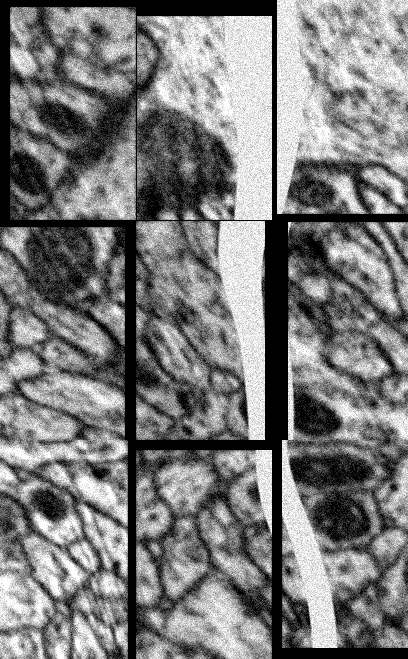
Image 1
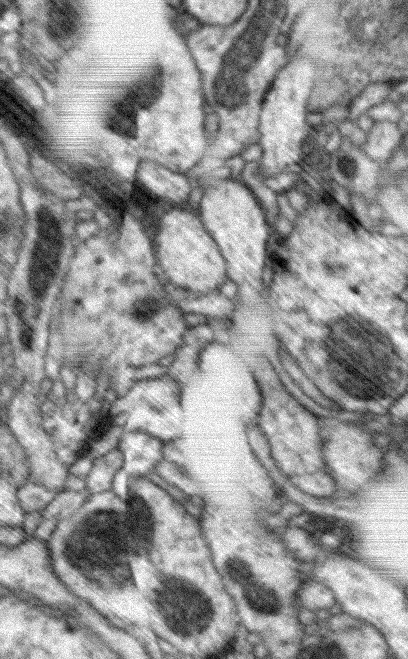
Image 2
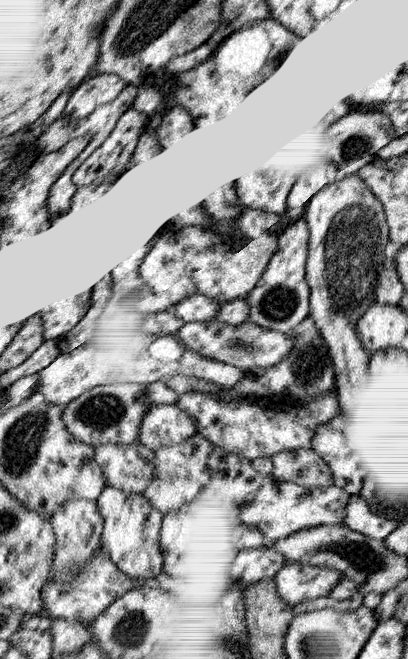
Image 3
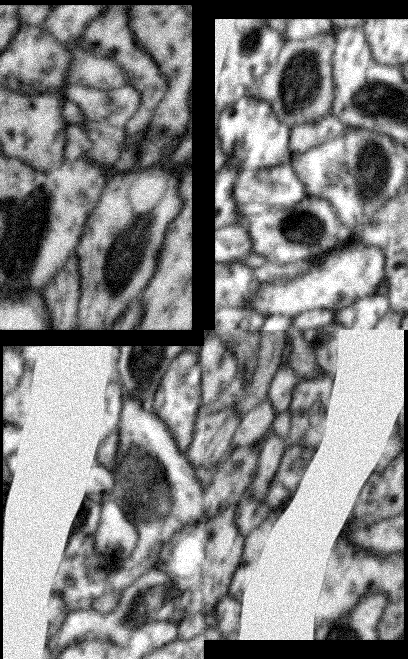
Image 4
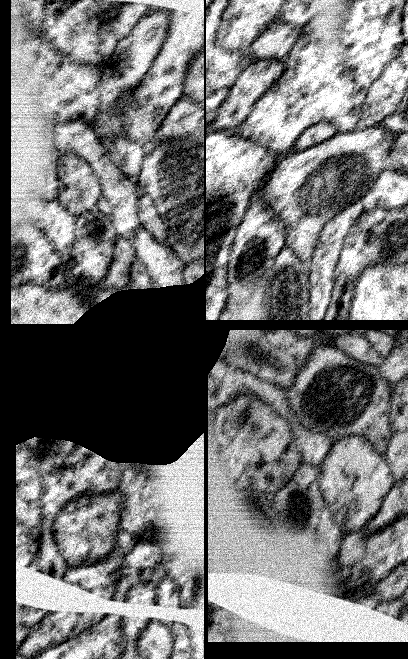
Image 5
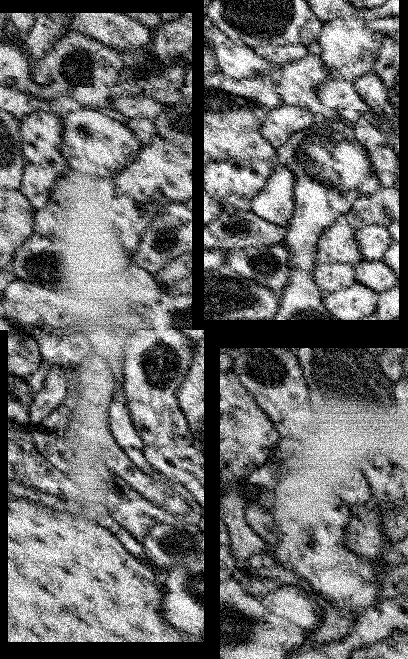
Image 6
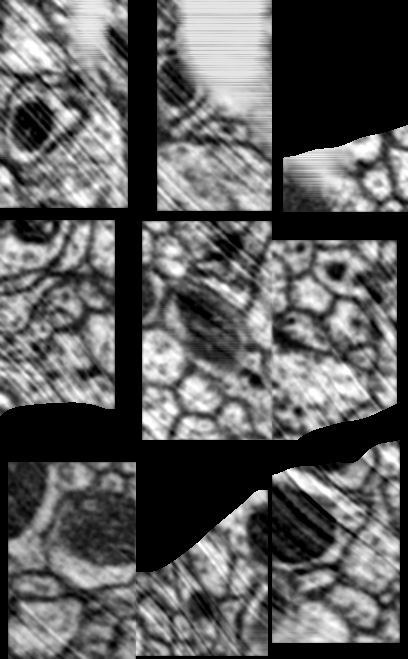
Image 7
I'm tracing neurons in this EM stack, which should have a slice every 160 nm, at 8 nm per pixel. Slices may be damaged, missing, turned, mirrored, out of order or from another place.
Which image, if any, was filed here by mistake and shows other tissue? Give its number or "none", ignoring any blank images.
2

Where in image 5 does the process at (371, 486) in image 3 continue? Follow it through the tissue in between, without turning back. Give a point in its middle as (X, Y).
(180, 177)

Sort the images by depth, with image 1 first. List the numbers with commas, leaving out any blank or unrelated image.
1, 5, 4, 3, 6, 7

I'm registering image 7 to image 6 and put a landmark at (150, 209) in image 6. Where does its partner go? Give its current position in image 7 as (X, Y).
(65, 124)

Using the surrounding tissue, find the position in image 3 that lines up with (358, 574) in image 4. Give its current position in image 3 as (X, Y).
(255, 404)

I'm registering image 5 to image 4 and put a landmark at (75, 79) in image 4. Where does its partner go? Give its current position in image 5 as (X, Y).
(303, 22)

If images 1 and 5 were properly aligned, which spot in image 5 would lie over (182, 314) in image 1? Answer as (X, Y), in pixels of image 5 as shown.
(351, 80)

